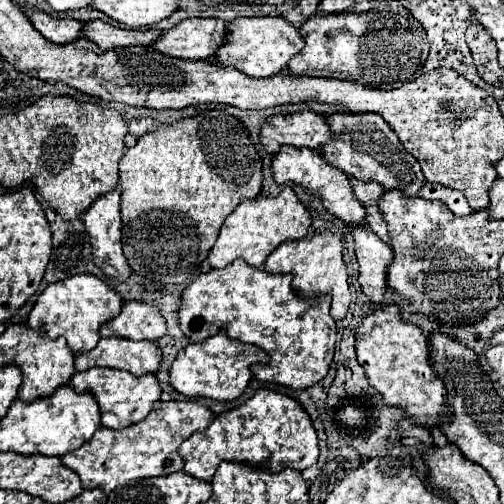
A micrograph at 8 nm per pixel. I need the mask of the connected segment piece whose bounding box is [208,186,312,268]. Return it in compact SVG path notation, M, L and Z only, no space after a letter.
M284 188L276 198L258 196L254 200L244 200L226 220L220 230L216 244L208 254L208 262L212 268L224 268L236 258L242 258L246 264L258 268L266 262L266 258L282 244L290 240L300 240L308 234L312 224L310 210L296 198L292 188Z

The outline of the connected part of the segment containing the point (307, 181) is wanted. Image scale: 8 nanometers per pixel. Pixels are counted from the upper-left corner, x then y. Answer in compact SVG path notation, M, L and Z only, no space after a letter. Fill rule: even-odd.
M282 146L280 152L272 158L272 174L274 174L276 184L294 182L294 184L300 184L302 188L306 188L306 192L318 194L318 198L322 200L322 206L330 214L344 220L346 224L352 224L352 226L362 226L364 224L364 210L360 208L360 202L352 194L352 186L348 182L348 176L344 172L336 170L334 166L324 164L316 150Z

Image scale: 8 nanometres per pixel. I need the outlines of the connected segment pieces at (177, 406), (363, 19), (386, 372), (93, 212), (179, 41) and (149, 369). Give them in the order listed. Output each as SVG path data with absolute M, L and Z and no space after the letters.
M158 400L152 412L138 424L132 424L122 430L98 428L94 436L78 450L64 454L62 462L66 468L74 470L80 476L82 488L102 488L104 492L112 492L116 486L128 484L130 480L148 476L168 476L184 468L184 462L176 452L178 446L194 432L204 432L212 418L212 412L200 402Z
M380 4L362 14L312 16L302 22L298 32L304 38L304 48L288 62L292 74L352 80L366 88L382 88L410 80L424 66L430 50L422 24L402 4Z
M400 306L376 308L356 328L356 358L366 370L372 386L382 394L384 402L402 408L414 422L426 428L438 426L444 418L450 418L446 408L446 390L440 378L432 372L428 362L428 342L422 330L400 316Z
M112 190L108 194L104 194L102 198L98 198L88 212L84 212L84 216L80 216L80 220L86 226L86 232L90 236L90 244L92 244L92 258L94 264L110 278L118 280L118 282L126 282L130 278L132 272L128 272L128 262L122 256L122 244L120 244L120 232L122 232L122 220L120 220L120 192Z
M186 18L174 28L166 30L150 48L182 58L182 60L208 60L220 44L224 44L226 22L218 18Z
M102 338L94 350L76 354L76 370L108 366L128 370L134 376L156 374L160 370L162 352L154 342L128 342L126 338Z

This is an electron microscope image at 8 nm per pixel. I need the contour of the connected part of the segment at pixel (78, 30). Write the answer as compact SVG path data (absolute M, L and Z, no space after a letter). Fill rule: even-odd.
M24 4L22 12L28 16L28 20L32 22L32 26L46 38L52 40L56 44L68 44L76 38L82 36L82 22L72 20L72 18L52 18L50 14L46 14L44 10L32 6L32 4Z

